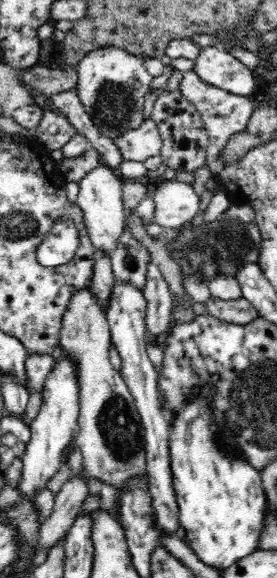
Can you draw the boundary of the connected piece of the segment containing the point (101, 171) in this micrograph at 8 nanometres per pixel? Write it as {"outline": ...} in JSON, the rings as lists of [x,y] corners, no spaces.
{"outline":[[[104,164],[90,170],[82,180],[78,181],[79,193],[76,203],[83,211],[83,219],[89,237],[95,250],[103,250],[110,255],[118,248],[120,236],[124,232],[126,214],[121,189],[123,183],[124,179],[118,175],[117,171],[104,166]]]}

